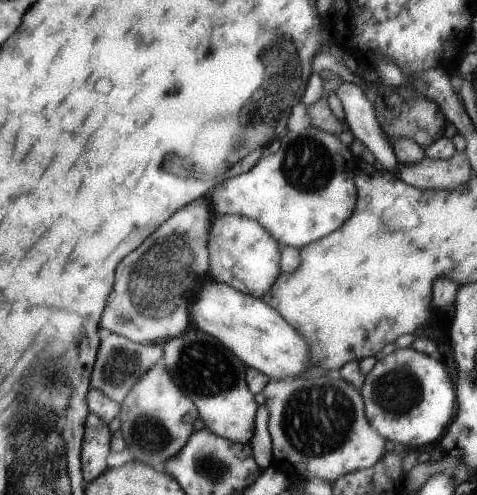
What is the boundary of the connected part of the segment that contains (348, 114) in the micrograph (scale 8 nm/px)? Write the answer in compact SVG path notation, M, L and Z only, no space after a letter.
M341 83L335 93L342 102L347 128L354 138L372 152L384 169L397 176L400 164L392 142L379 123L374 104L366 97L362 88L354 83Z

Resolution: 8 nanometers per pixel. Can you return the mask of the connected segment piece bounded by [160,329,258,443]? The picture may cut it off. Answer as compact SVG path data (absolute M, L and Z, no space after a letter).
M200 329L184 332L174 340L166 340L164 354L160 363L167 366L178 388L201 412L205 426L218 436L238 443L248 443L254 436L256 400L247 384L248 366L217 337L206 334Z

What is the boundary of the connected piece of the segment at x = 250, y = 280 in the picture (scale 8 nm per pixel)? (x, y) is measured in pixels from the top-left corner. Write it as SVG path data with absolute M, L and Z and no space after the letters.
M223 214L211 225L211 275L214 281L261 299L281 276L282 245L257 220L244 215Z

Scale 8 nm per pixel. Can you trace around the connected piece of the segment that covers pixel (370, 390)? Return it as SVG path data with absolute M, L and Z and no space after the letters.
M412 346L381 355L365 376L361 395L370 424L385 440L400 442L405 450L419 450L436 442L449 427L457 394L446 368L432 356L415 351Z

